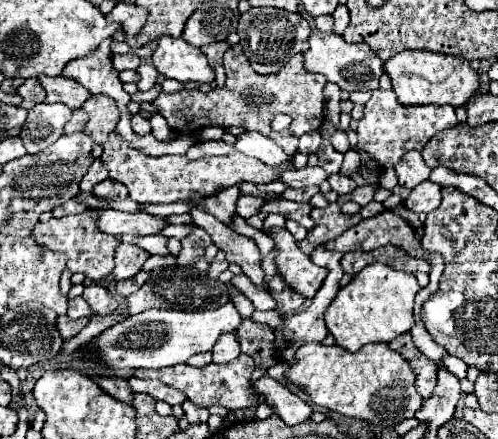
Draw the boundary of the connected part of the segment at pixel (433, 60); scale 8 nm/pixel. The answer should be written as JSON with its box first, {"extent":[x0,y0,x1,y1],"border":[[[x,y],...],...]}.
{"extent":[384,51,478,107],"border":[[[402,51],[384,63],[384,71],[392,79],[392,91],[402,105],[450,105],[462,107],[478,89],[478,75],[470,69],[470,63],[460,57],[430,53],[430,51]]]}

